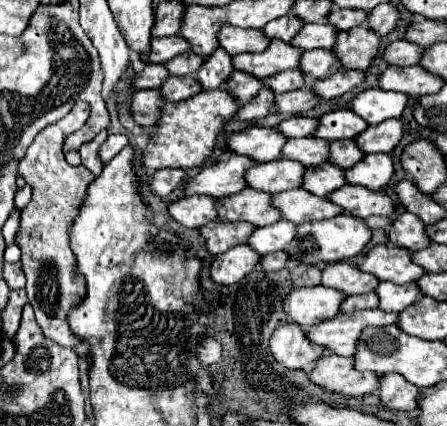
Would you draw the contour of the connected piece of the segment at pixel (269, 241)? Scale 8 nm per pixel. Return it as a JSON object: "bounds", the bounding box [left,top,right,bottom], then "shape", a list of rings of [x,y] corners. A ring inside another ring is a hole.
{"bounds":[248,219,298,255],"shape":[[[286,219],[270,225],[270,227],[260,227],[254,231],[254,235],[250,237],[248,245],[254,247],[260,255],[268,255],[274,251],[282,251],[286,249],[286,245],[294,239],[298,225],[288,223]]]}

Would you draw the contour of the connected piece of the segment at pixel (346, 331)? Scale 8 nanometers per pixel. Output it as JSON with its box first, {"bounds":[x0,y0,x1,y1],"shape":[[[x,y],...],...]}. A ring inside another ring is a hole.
{"bounds":[308,309,398,355],"shape":[[[382,309],[338,313],[334,319],[310,327],[308,339],[334,351],[336,355],[356,355],[358,339],[366,327],[398,325],[398,313],[386,313]]]}

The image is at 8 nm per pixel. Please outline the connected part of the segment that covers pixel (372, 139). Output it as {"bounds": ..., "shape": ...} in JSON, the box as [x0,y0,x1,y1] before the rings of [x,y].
{"bounds":[356,119,404,153],"shape":[[[388,119],[378,125],[370,125],[364,131],[364,135],[356,137],[356,143],[366,153],[392,153],[394,147],[402,141],[402,135],[404,135],[404,121]]]}

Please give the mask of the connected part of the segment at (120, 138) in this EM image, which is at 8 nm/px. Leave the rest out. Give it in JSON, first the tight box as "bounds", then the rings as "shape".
{"bounds":[100,135,128,163],"shape":[[[108,135],[106,143],[100,149],[100,157],[104,163],[108,163],[114,155],[118,155],[124,147],[128,145],[128,137],[126,135]]]}

